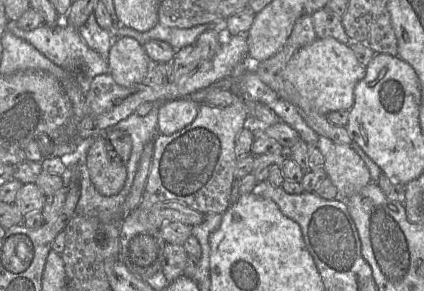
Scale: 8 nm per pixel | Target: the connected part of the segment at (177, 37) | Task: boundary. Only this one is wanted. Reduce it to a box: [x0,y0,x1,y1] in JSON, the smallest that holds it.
[117,23,206,51]

